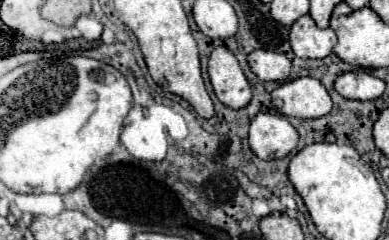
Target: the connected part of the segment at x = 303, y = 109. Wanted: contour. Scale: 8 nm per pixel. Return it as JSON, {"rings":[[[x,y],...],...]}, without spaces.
{"rings":[[[311,76],[283,82],[271,92],[271,98],[281,114],[295,118],[321,118],[333,108],[327,88]]]}

